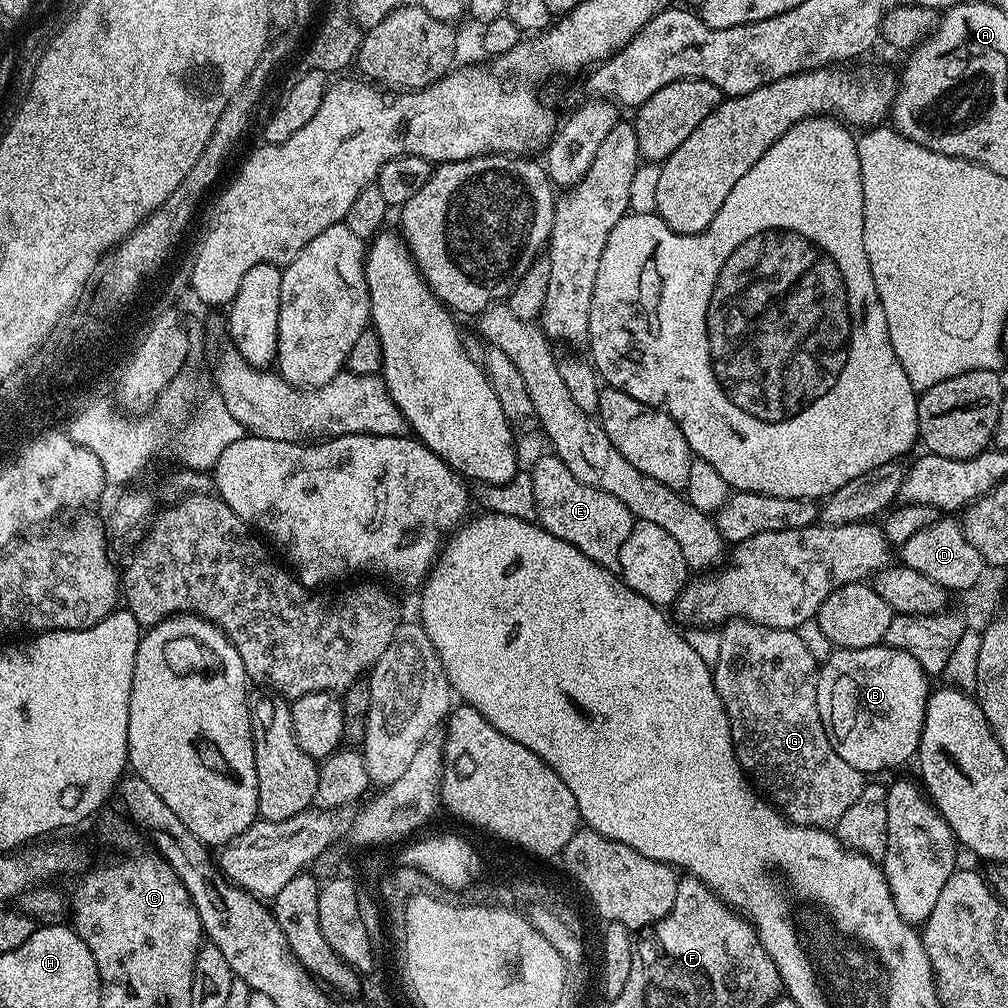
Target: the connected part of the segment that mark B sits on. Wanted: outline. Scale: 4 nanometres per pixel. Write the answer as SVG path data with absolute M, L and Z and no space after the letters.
M884 642L869 648L838 648L819 665L816 677L818 714L842 762L850 762L854 770L871 774L896 768L919 753L930 695L930 676L910 654L901 649L889 648Z

